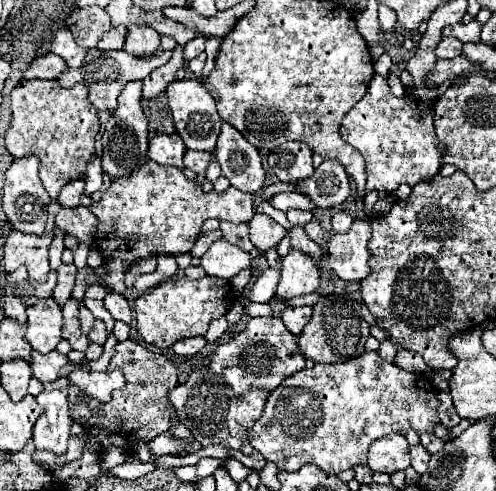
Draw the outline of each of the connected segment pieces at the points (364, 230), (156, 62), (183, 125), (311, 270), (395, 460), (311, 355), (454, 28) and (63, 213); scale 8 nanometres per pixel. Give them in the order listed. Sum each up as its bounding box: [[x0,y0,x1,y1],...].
[[328,219,370,281],[58,49,172,111],[166,79,222,151],[276,249,320,299],[368,433,410,473],[298,293,370,363],[442,19,480,43],[56,207,96,245]]

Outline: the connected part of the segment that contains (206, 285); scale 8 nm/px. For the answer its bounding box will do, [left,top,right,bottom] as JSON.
[134,275,234,349]

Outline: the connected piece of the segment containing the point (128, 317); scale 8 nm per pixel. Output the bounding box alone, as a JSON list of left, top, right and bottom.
[104,291,132,323]

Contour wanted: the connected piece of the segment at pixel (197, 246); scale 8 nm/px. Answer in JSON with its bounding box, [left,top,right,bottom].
[190,231,222,257]

